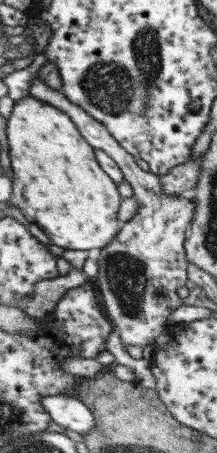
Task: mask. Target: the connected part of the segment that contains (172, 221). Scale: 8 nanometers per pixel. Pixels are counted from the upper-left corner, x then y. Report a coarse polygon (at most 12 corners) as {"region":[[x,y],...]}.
{"region":[[36,74],[31,96],[71,116],[120,165],[138,214],[94,279],[124,348],[171,331],[189,279],[194,198]]}

